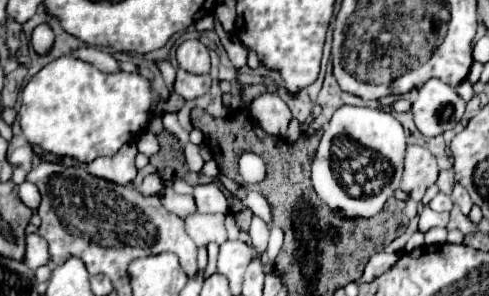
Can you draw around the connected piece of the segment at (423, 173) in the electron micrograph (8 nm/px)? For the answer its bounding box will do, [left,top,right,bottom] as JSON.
[400,145,438,201]

